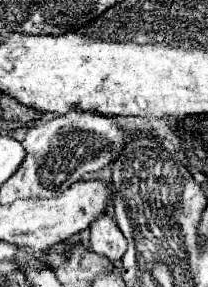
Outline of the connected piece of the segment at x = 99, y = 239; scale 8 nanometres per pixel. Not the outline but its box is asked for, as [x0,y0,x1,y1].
[89,212,127,262]

